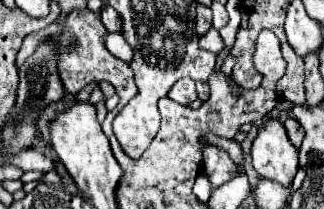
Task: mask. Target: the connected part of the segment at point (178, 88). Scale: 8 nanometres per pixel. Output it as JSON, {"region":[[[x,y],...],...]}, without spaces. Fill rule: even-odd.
{"region":[[[186,77],[186,79],[180,79],[172,89],[170,89],[170,99],[174,99],[176,103],[180,105],[192,105],[196,101],[196,85],[194,85],[194,79]]]}

